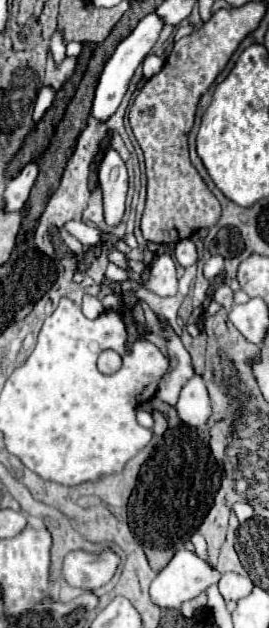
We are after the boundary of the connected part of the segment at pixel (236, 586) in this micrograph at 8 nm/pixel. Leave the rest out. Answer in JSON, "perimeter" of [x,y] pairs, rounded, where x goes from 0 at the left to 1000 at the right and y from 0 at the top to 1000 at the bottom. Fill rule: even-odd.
{"perimeter":[[[836,911],[814,927],[814,943],[822,943],[822,949],[836,943],[836,955],[881,959],[888,952],[903,952],[933,939],[941,939],[941,927],[926,920],[903,920],[896,914],[874,914],[874,911]],[[859,920],[881,920],[881,924],[859,924]]]}

